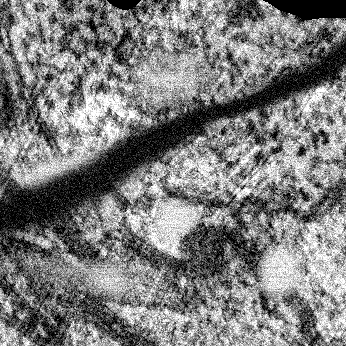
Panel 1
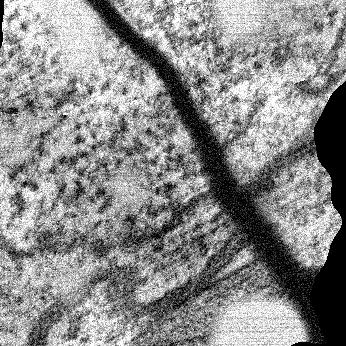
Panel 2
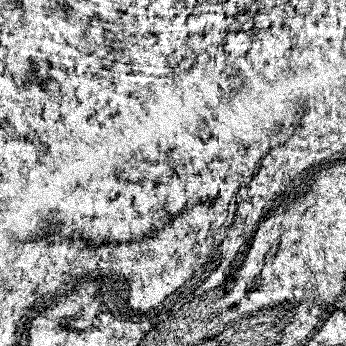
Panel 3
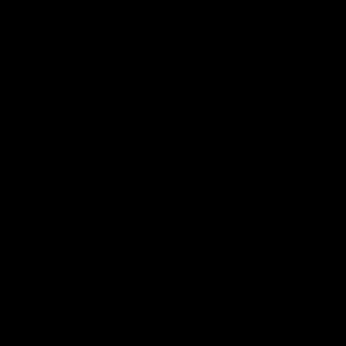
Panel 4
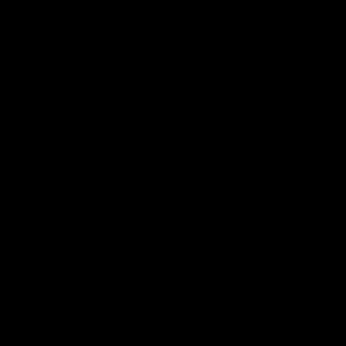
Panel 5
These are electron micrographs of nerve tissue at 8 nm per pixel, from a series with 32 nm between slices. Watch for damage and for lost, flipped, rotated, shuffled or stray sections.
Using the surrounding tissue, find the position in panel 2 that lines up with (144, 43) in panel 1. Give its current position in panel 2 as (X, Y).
(201, 20)

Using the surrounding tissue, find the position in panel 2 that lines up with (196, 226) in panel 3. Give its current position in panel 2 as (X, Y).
(201, 219)

